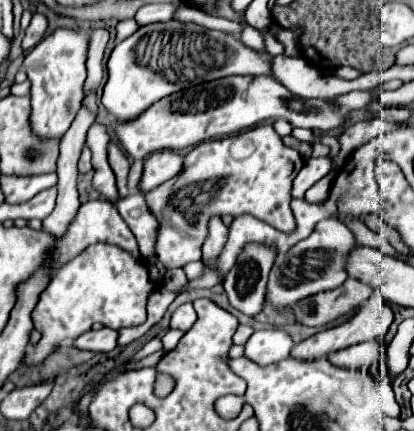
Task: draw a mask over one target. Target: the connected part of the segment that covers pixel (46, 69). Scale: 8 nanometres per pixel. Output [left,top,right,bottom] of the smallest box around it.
[25,27,89,137]

